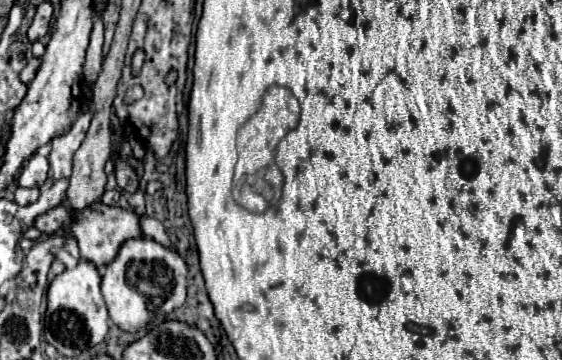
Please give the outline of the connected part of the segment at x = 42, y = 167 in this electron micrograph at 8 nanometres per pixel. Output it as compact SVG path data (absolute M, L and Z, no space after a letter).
M34 155L22 169L18 177L20 187L40 187L48 177L48 159L42 155Z

